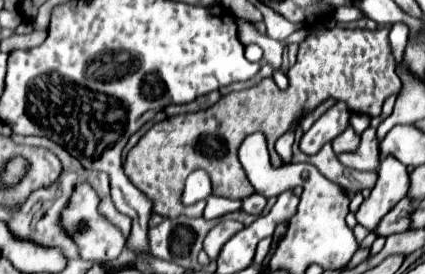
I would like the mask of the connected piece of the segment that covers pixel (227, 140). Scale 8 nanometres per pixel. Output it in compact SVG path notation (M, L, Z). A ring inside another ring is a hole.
M333 27L333 29L321 29L307 37L301 47L299 47L295 65L289 69L289 87L283 91L275 85L273 79L263 79L259 85L245 89L245 91L235 91L229 95L223 95L211 109L199 111L199 113L187 113L187 115L175 115L167 117L161 123L155 123L139 141L137 145L127 153L127 159L123 163L123 169L127 177L141 193L145 193L153 201L153 211L175 219L179 215L187 217L201 217L205 209L205 201L197 201L191 207L181 205L179 195L183 191L185 179L189 173L195 169L207 171L211 177L213 185L213 195L219 197L229 197L229 199L245 199L253 193L253 187L239 163L237 149L245 135L261 131L266 137L267 146L270 154L270 162L273 167L281 165L281 157L275 153L273 145L275 141L297 127L297 123L313 111L317 105L321 105L325 99L333 97L335 101L347 103L347 107L355 113L365 113L369 117L377 117L381 113L381 107L389 95L399 93L401 81L395 73L395 61L391 61L391 51L387 49L387 33L389 29L375 29L375 31L365 31L365 29L343 29L343 27Z

